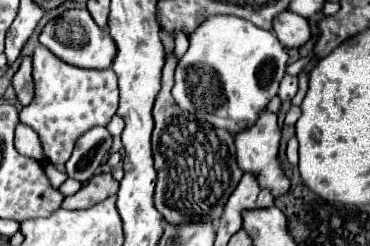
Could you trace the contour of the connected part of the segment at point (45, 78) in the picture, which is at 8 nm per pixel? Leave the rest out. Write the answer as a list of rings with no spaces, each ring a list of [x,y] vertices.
[[[38,46],[32,56],[36,98],[30,106],[22,108],[20,122],[32,126],[44,146],[46,158],[60,166],[66,164],[80,134],[94,126],[106,126],[118,110],[118,78],[108,70],[74,68],[56,58],[48,48]]]

